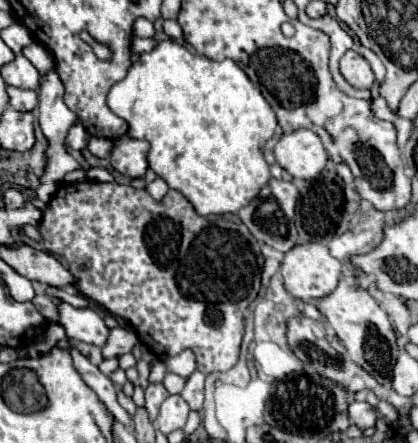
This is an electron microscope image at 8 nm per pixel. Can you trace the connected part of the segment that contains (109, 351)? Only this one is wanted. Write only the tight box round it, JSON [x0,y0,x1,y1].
[102,327,142,359]

